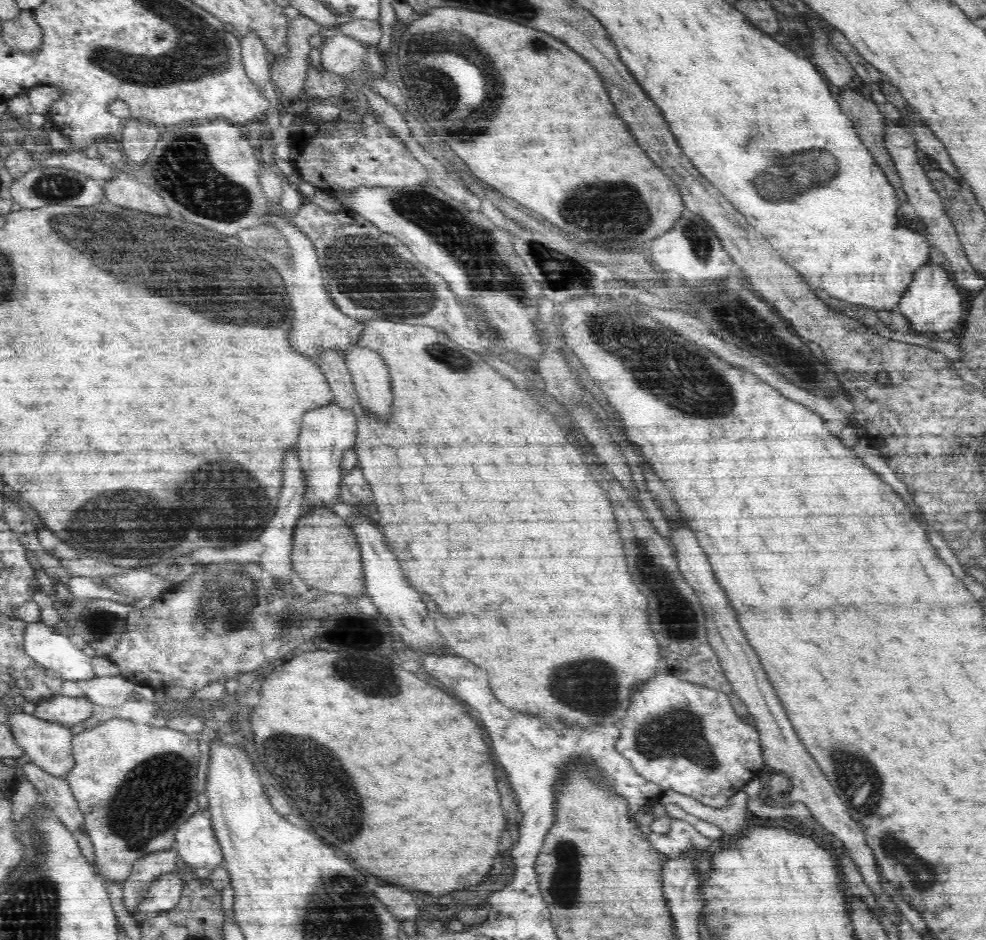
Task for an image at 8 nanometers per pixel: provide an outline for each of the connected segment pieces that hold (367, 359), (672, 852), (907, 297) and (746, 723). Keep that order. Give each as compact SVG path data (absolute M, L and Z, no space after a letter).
M351 347L346 352L347 368L353 379L359 402L376 414L384 414L390 406L388 368L378 354L365 348Z
M671 819L670 827L668 836L653 834L651 837L652 846L667 855L669 859L680 859L688 851L704 850L713 841L700 834L692 824L684 820Z
M928 262L922 267L922 270L916 272L914 280L912 286L908 287L902 296L902 302L899 302L895 309L909 323L911 332L930 336L931 333L942 332L944 334L958 331L962 318L962 298L943 266Z
M659 665L654 672L656 674L650 674L648 680L642 680L632 688L628 700L630 706L616 738L616 750L631 762L638 774L660 785L663 790L675 790L716 809L726 806L750 778L769 768L759 730L749 717L736 712L726 692L672 676L669 669L662 670Z

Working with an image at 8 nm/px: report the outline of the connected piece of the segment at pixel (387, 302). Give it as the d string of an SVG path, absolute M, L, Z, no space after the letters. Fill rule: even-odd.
M305 199L298 211L290 215L294 224L315 243L325 289L344 314L357 321L390 318L392 322L436 327L464 348L480 354L495 352L472 327L448 283L427 269L399 238L380 230L349 207L329 212Z

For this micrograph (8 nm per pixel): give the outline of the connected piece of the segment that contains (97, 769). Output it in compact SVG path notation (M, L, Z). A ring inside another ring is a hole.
M113 718L104 721L101 724L85 729L77 735L73 735L71 740L71 751L75 758L75 767L70 775L68 775L67 782L72 787L76 796L76 801L79 804L80 811L84 814L86 819L86 832L90 835L92 845L95 850L95 861L97 862L100 873L108 877L112 881L123 881L130 875L132 864L142 858L143 856L154 854L157 852L164 852L172 850L175 845L175 835L180 827L182 827L188 820L198 814L198 796L188 796L184 790L196 790L196 782L198 782L198 764L200 764L200 752L198 752L198 736L195 734L186 734L181 730L170 730L166 727L152 726L148 723L134 723L129 719Z

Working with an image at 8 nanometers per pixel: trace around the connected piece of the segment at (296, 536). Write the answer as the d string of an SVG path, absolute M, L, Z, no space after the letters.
M314 504L300 512L292 528L290 563L307 587L321 592L360 599L365 590L365 580L354 531L344 518L326 504Z

